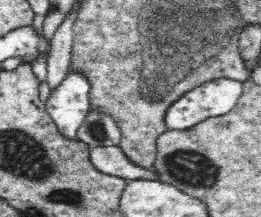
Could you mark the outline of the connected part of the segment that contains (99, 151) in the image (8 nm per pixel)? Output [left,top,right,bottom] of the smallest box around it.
[89,146,158,180]

